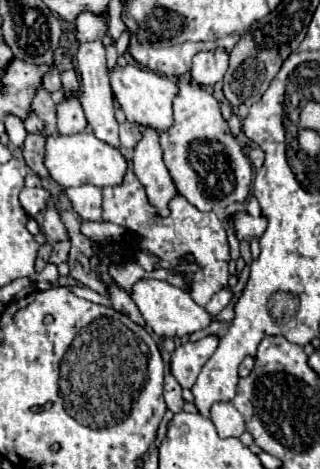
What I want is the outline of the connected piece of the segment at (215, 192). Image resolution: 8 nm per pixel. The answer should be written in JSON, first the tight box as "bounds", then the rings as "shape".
{"bounds":[160,78,252,214],"shape":[[[178,78],[176,88],[174,124],[160,132],[164,162],[176,190],[202,212],[220,214],[232,202],[246,202],[252,184],[252,162],[230,132],[218,100],[210,90],[206,90],[206,86],[200,86],[194,80]]]}

